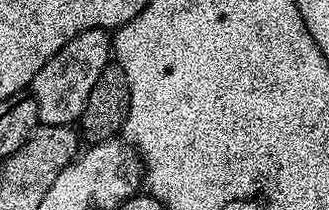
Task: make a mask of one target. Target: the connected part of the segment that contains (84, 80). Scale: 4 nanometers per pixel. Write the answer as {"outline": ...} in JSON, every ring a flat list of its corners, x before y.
{"outline":[[86,30,53,55,37,72,31,81,29,93,37,100,39,121,44,126,69,126,78,123,83,114,85,100,89,100,89,92,93,92,93,84,97,84,97,76,112,61,113,38,105,30]]}

